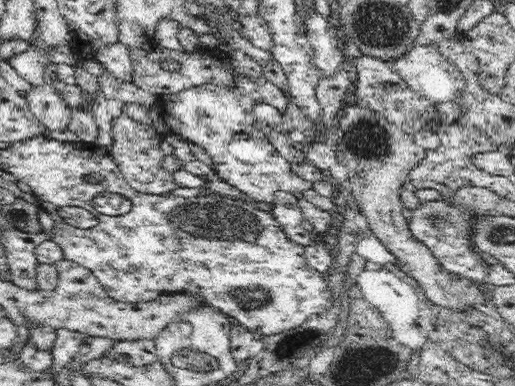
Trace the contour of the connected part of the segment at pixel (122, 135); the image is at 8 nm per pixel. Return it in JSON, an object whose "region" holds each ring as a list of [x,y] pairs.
{"region":[[[117,116],[111,125],[112,144],[109,147],[110,156],[127,180],[127,183],[138,192],[163,195],[174,193],[178,189],[173,178],[175,171],[163,167],[165,153],[162,150],[163,138],[159,132],[149,125],[144,125],[127,116]]]}

